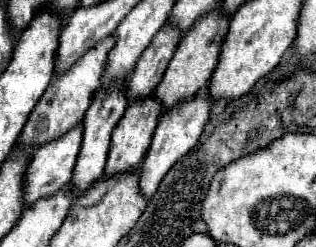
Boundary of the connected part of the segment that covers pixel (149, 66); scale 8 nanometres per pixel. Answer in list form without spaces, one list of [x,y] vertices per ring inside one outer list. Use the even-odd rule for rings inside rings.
[[[166,24],[156,32],[154,40],[150,42],[150,48],[142,52],[134,72],[128,78],[130,102],[148,96],[150,90],[158,86],[158,80],[162,80],[162,72],[168,68],[170,56],[174,54],[178,42],[180,42],[178,32],[174,32],[174,28],[166,28]]]

